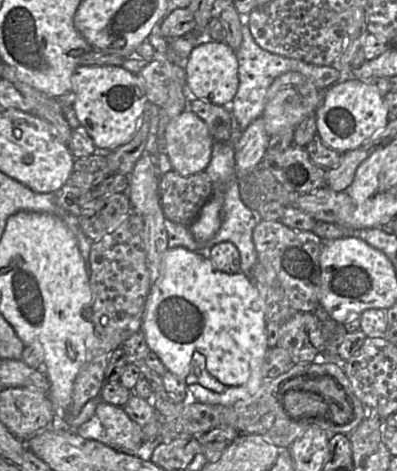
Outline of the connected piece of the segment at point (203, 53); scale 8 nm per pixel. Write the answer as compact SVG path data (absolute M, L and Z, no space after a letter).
M211 41L193 48L186 65L186 84L188 92L197 99L219 106L230 103L239 86L236 51L224 41Z

